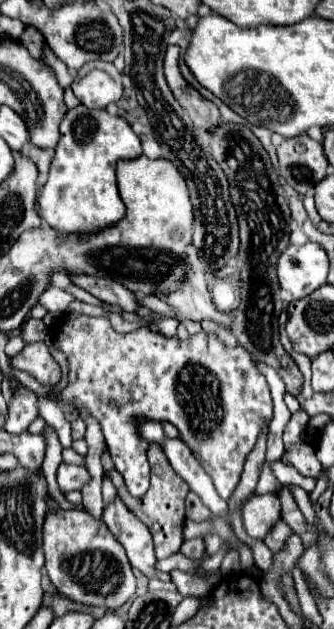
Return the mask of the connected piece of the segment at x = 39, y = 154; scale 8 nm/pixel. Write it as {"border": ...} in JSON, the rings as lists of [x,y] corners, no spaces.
{"border":[[[30,146],[30,152],[26,156],[38,166],[40,176],[48,174],[48,168],[50,168],[50,162],[52,162],[52,152],[46,152],[44,148],[38,148],[38,146]]]}

